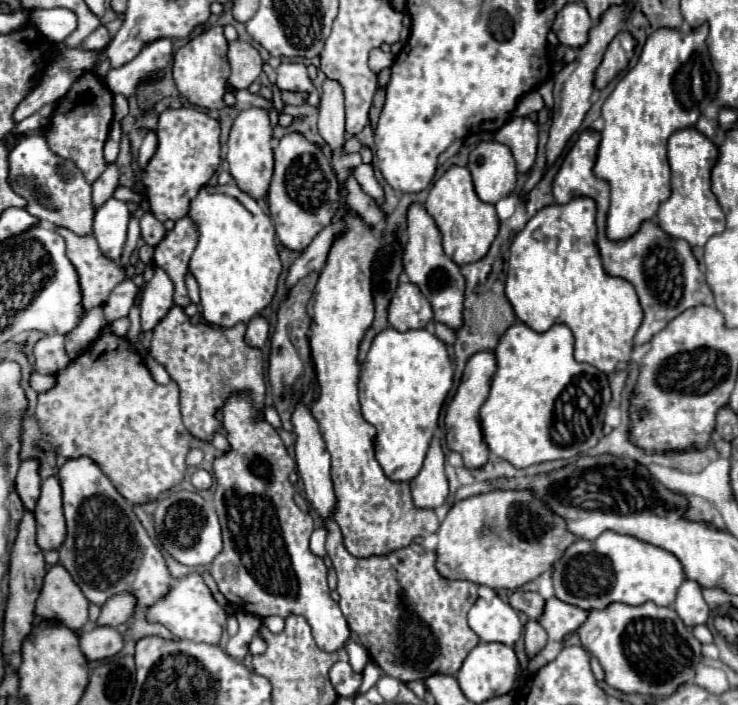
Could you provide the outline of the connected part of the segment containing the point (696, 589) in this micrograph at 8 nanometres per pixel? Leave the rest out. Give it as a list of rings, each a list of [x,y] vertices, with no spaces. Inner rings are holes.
[[[684,580],[684,584],[678,588],[674,610],[682,618],[686,626],[698,626],[706,624],[708,620],[708,604],[702,598],[702,588],[694,580]]]

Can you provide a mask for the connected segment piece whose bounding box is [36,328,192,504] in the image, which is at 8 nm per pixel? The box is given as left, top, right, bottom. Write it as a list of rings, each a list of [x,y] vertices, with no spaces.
[[[104,328],[102,334],[98,336],[98,340],[96,340],[82,356],[78,356],[66,370],[62,370],[62,372],[56,374],[56,380],[58,380],[58,382],[56,382],[56,386],[54,386],[52,390],[42,392],[42,394],[38,396],[36,420],[38,420],[40,428],[52,438],[52,444],[56,446],[56,452],[58,452],[60,456],[64,456],[64,458],[76,458],[76,456],[88,456],[88,458],[92,458],[92,460],[100,466],[100,470],[110,478],[110,482],[114,484],[114,488],[116,488],[128,502],[132,502],[132,504],[146,504],[146,502],[158,498],[162,492],[170,490],[172,486],[180,484],[180,480],[184,478],[184,472],[186,472],[186,454],[188,454],[188,450],[190,450],[190,440],[192,440],[192,436],[190,436],[190,432],[188,432],[188,430],[184,428],[184,424],[182,424],[182,416],[180,416],[180,390],[178,390],[178,384],[176,384],[176,382],[170,382],[170,384],[166,384],[166,386],[156,384],[156,382],[152,380],[152,376],[150,376],[150,372],[148,372],[148,368],[146,368],[142,356],[140,356],[136,350],[132,350],[132,346],[130,346],[130,342],[128,342],[126,338],[118,338],[118,336],[114,336],[108,328]]]

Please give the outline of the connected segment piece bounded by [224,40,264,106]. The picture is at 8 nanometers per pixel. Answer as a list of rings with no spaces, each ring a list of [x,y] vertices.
[[[242,40],[230,42],[228,60],[230,60],[232,74],[228,78],[230,90],[224,92],[224,104],[236,106],[236,92],[240,88],[248,88],[260,76],[264,62],[262,62],[262,56],[258,54],[258,50]]]

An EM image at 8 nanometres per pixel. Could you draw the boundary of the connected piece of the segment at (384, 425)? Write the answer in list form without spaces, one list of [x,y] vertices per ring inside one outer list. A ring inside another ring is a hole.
[[[388,326],[374,338],[362,364],[358,394],[364,420],[378,430],[376,458],[390,480],[410,482],[422,468],[440,408],[452,388],[452,374],[446,344],[426,328],[398,332]]]

